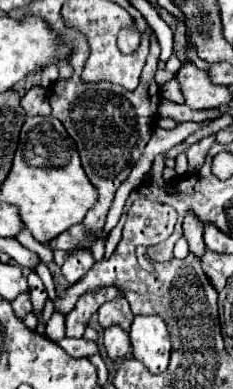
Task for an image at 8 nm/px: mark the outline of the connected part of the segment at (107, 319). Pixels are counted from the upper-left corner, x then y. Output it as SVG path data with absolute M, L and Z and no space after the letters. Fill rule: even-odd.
M117 297L115 301L107 301L103 307L99 307L99 323L103 327L109 327L109 325L117 323L125 331L129 331L131 321L133 321L133 313L131 313L125 297Z

